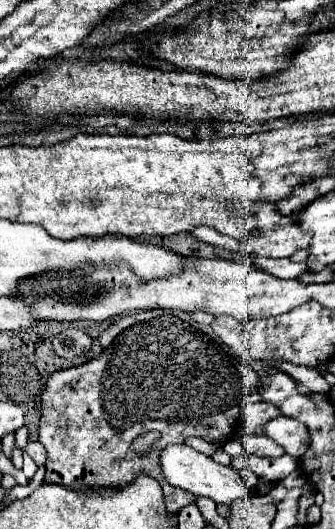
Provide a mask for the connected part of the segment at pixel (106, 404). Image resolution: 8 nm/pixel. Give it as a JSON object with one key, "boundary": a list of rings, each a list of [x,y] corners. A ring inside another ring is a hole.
{"boundary":[[[156,317],[144,325],[134,325],[130,329],[126,329],[124,333],[120,333],[114,343],[100,353],[98,359],[94,361],[88,361],[84,365],[78,365],[78,367],[70,367],[70,369],[64,369],[64,371],[56,371],[48,377],[48,383],[46,383],[46,391],[42,395],[42,419],[40,419],[40,443],[46,447],[48,451],[48,461],[46,461],[46,473],[45,473],[45,482],[56,483],[56,485],[66,485],[70,489],[76,489],[76,491],[86,491],[86,489],[100,489],[100,487],[124,487],[128,483],[132,483],[138,475],[150,475],[154,477],[162,491],[164,491],[164,503],[166,503],[166,511],[168,513],[178,513],[182,507],[194,503],[194,495],[192,493],[186,493],[182,489],[176,489],[172,485],[166,483],[162,471],[160,471],[160,465],[158,465],[158,455],[160,451],[170,445],[170,443],[184,443],[188,437],[202,437],[204,441],[210,441],[210,443],[216,443],[216,441],[224,441],[226,437],[230,437],[230,433],[234,431],[234,425],[236,421],[242,417],[242,405],[248,405],[248,403],[254,403],[254,401],[260,401],[260,395],[258,395],[258,375],[252,367],[236,361],[230,353],[226,353],[216,341],[212,341],[206,333],[198,331],[196,327],[192,327],[190,323],[182,321],[180,317],[170,317],[166,319],[164,317]],[[148,431],[158,431],[160,433],[160,439],[150,447],[150,453],[148,455],[138,455],[134,453],[132,449],[132,441]]]}

